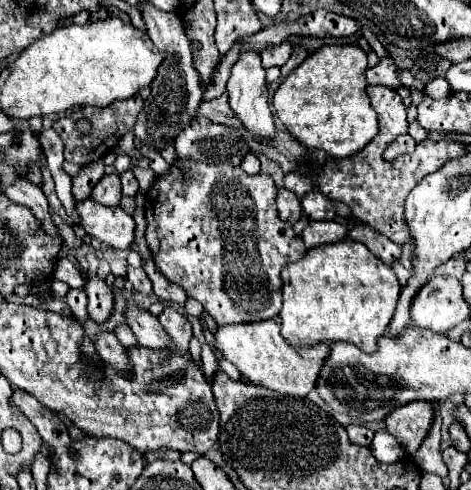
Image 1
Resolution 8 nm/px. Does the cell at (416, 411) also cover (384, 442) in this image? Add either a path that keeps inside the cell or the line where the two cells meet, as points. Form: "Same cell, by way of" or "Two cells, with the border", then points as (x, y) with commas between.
Two cells, with the border (386, 430), (396, 437), (400, 445), (405, 449), (407, 456)

